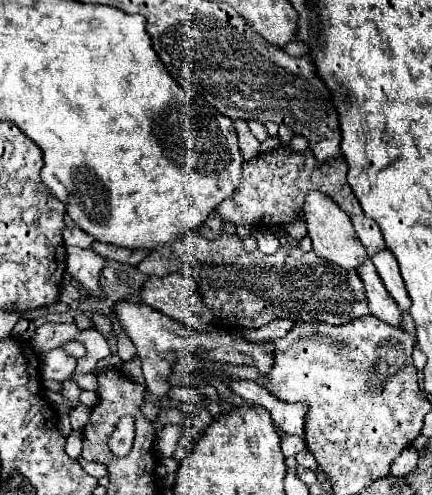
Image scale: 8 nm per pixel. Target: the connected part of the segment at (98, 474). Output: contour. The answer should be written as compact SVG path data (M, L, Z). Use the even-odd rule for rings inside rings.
M78 457L76 460L82 466L84 471L87 474L90 474L91 476L94 476L99 479L108 474L107 468L103 464L89 462L89 461L84 460L82 457Z

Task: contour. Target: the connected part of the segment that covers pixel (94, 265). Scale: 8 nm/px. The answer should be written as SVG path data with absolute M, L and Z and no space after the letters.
M66 246L66 264L66 272L78 280L78 284L88 292L88 298L106 298L100 286L100 270L104 268L102 256L98 256L94 250Z

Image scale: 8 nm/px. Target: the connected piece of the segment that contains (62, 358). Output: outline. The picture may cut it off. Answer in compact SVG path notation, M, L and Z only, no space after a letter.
M54 348L44 354L40 374L44 380L66 380L76 368L76 358L62 348Z

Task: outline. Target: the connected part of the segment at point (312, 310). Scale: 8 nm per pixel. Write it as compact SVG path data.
M186 232L172 244L162 244L154 248L138 265L147 276L162 277L162 274L180 272L194 278L198 284L200 298L204 306L218 318L220 322L232 328L260 328L276 318L288 318L296 322L326 322L326 324L346 324L356 318L368 316L368 304L362 292L362 282L356 272L342 270L342 266L334 266L314 252L302 252L298 246L284 248L280 246L272 256L266 256L258 250L248 252L242 246L242 240L234 234L222 234L216 240L206 240L198 232Z

